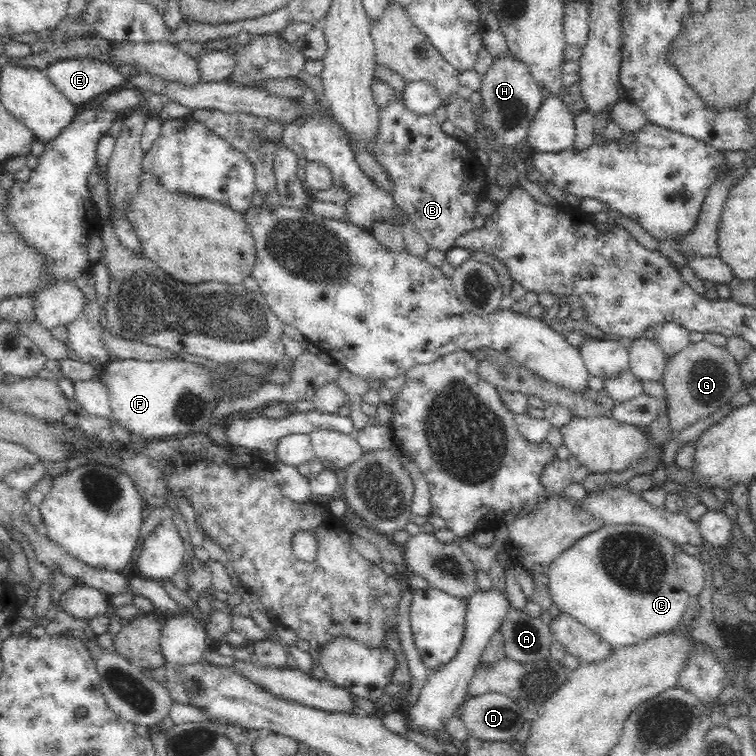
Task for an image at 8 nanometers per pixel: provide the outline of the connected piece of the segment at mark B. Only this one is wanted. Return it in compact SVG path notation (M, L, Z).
M399 95L396 96L396 100L392 100L392 104L388 104L386 108L382 108L378 113L378 120L375 129L371 132L369 139L358 139L354 136L351 136L349 132L340 130L340 140L345 140L345 143L348 144L353 150L358 150L362 148L363 150L370 151L370 154L376 159L379 166L383 170L383 174L386 175L387 182L391 184L391 193L396 201L396 204L406 212L409 216L409 219L414 224L414 227L417 229L420 235L423 236L423 239L427 242L427 245L434 250L439 250L440 252L449 252L452 248L456 247L456 240L466 234L466 232L473 229L473 222L476 217L480 217L480 204L484 202L487 198L487 193L489 190L488 174L486 173L486 168L480 163L478 155L476 155L476 150L470 148L468 144L460 142L458 138L454 138L453 135L446 134L444 130L440 127L441 124L436 119L436 115L419 115L418 113L406 110L404 105L399 100Z

